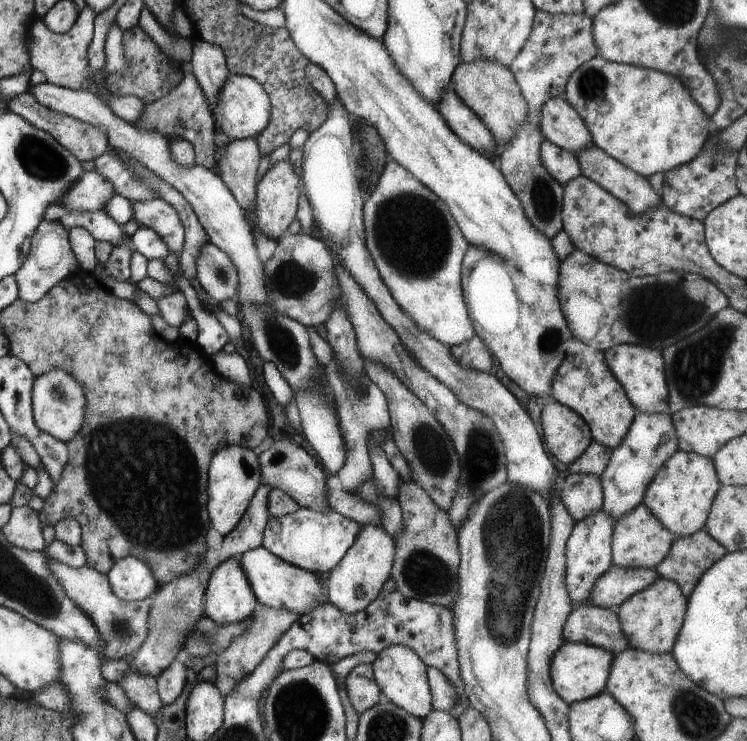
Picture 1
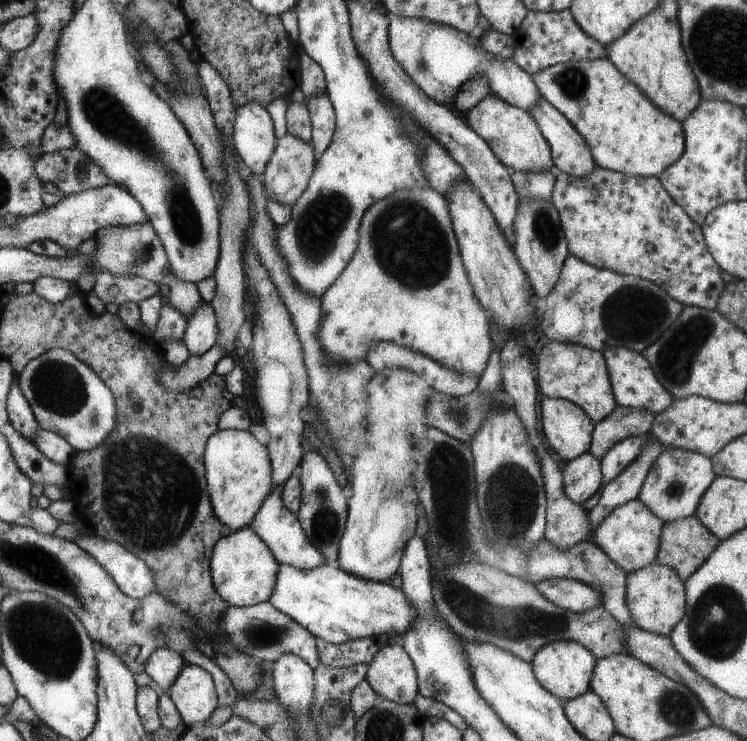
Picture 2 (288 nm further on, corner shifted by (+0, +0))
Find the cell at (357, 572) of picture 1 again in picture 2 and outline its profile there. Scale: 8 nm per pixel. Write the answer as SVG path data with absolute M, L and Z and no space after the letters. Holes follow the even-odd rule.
M385 368L383 372L377 370L373 380L367 382L367 424L365 432L359 434L359 454L353 456L351 488L347 488L347 524L339 540L339 552L335 560L335 566L345 570L349 576L357 576L367 582L387 582L395 572L399 572L403 548L415 534L419 518L419 494L415 492L415 478L411 476L415 460L411 454L417 434L423 434L427 428L425 404L429 394L431 386L425 384L419 374L401 368ZM383 500L393 500L395 506L399 504L405 510L405 528L399 534L397 550L381 564L371 564L365 552L365 538L377 520Z

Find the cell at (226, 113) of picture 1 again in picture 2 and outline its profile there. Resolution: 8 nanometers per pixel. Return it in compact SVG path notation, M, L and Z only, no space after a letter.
M247 102L235 108L231 146L235 148L241 166L247 166L255 176L263 174L277 146L273 118L265 106Z

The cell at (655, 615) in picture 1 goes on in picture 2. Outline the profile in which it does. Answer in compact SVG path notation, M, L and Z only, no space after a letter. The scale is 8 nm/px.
M653 562L641 570L627 574L625 606L635 628L657 636L669 636L685 612L685 582L677 576L673 568Z

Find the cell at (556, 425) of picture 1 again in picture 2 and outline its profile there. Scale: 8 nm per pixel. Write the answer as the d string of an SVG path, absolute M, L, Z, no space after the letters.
M543 398L539 404L543 438L567 462L589 452L595 430L593 420L569 400Z

